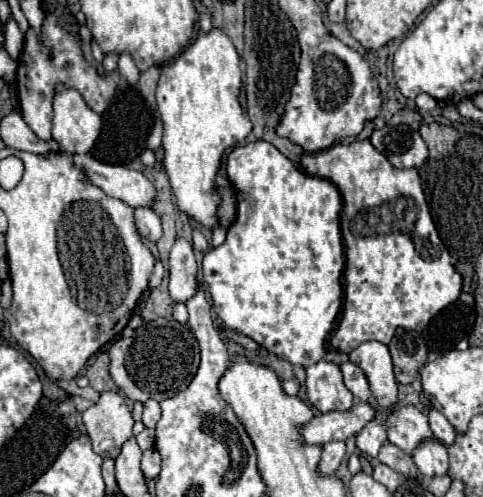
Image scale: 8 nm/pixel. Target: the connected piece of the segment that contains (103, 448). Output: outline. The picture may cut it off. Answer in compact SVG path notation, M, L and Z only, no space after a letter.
M117 391L101 393L101 399L83 413L87 435L91 437L93 451L101 457L115 459L119 447L133 435L133 417L125 399Z

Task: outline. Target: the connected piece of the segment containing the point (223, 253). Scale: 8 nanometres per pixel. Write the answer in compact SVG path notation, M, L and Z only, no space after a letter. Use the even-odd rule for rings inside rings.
M267 141L235 147L227 157L227 175L237 189L237 219L221 247L205 253L203 277L209 285L213 309L227 329L251 337L293 365L309 367L325 355L325 339L333 331L343 301L343 243L339 231L339 189L319 177L303 173L291 159Z

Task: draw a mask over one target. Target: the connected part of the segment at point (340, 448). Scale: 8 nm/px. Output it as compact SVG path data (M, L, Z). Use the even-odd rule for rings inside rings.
M335 441L335 443L327 443L323 447L323 459L319 463L319 471L323 471L323 475L335 473L341 465L341 461L345 459L347 453L347 445L345 441Z

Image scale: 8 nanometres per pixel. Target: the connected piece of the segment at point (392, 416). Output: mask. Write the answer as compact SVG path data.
M397 405L389 413L383 413L389 427L389 441L409 455L417 447L419 439L433 437L427 415L413 405Z

